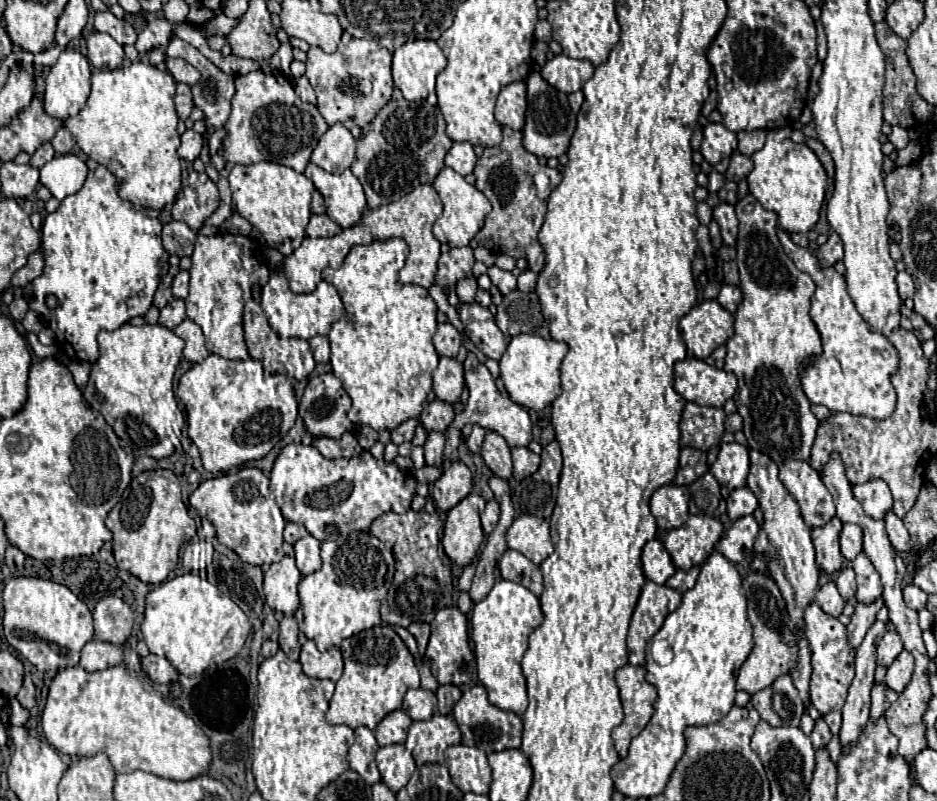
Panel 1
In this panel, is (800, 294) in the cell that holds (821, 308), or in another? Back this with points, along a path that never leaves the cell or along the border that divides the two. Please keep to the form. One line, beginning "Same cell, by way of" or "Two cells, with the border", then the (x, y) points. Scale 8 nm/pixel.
Two cells, with the border (789, 257), (796, 265), (796, 268), (809, 274), (816, 283), (816, 291), (811, 299), (810, 316), (821, 336), (823, 348)

